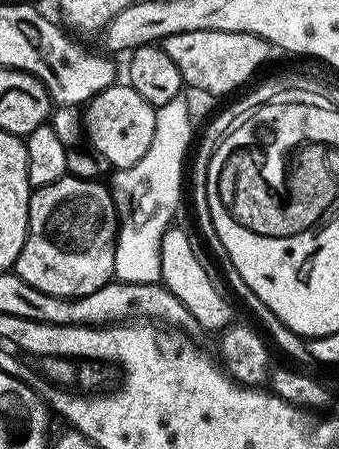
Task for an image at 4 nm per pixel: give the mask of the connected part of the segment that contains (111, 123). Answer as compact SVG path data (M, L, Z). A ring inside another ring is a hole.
M115 84L98 92L83 111L84 133L106 156L109 167L128 169L142 160L154 137L154 122L157 107L146 102L129 84Z

